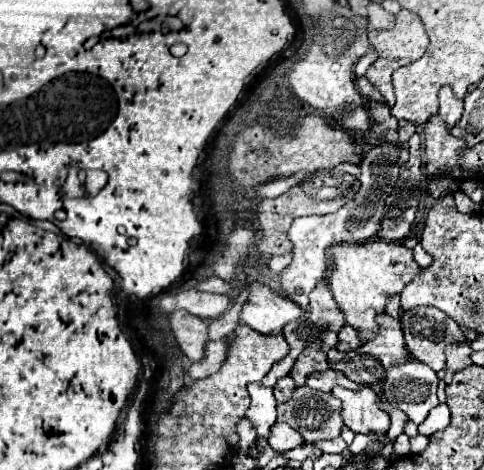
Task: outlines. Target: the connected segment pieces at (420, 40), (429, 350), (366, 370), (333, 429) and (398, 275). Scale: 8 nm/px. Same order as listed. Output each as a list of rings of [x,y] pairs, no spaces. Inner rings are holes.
[[[402,10],[396,16],[394,30],[370,30],[368,32],[368,38],[370,38],[370,44],[374,46],[374,50],[378,52],[378,60],[368,68],[366,78],[382,92],[382,96],[388,102],[388,106],[392,108],[392,104],[394,104],[394,92],[392,92],[392,80],[390,80],[390,76],[392,76],[392,72],[396,68],[406,66],[406,64],[418,60],[426,52],[426,48],[428,48],[428,34],[424,30],[422,20],[414,12]]]
[[[420,306],[400,316],[406,346],[410,354],[428,364],[432,370],[444,368],[444,348],[448,344],[464,344],[468,342],[458,324],[444,316],[438,308]]]
[[[330,350],[328,352],[328,364],[330,368],[336,368],[344,372],[348,378],[360,384],[378,384],[384,378],[384,366],[380,360],[374,356],[366,356],[360,352],[340,352],[340,350]]]
[[[308,386],[296,388],[286,404],[278,404],[278,422],[290,424],[306,442],[338,438],[344,428],[340,400]]]
[[[368,240],[364,244],[336,244],[332,248],[332,270],[330,270],[330,290],[338,302],[338,306],[346,314],[346,322],[360,330],[360,338],[372,340],[380,330],[376,324],[376,316],[384,312],[388,300],[404,290],[408,282],[412,282],[422,266],[414,260],[412,250],[400,242],[386,240]]]

